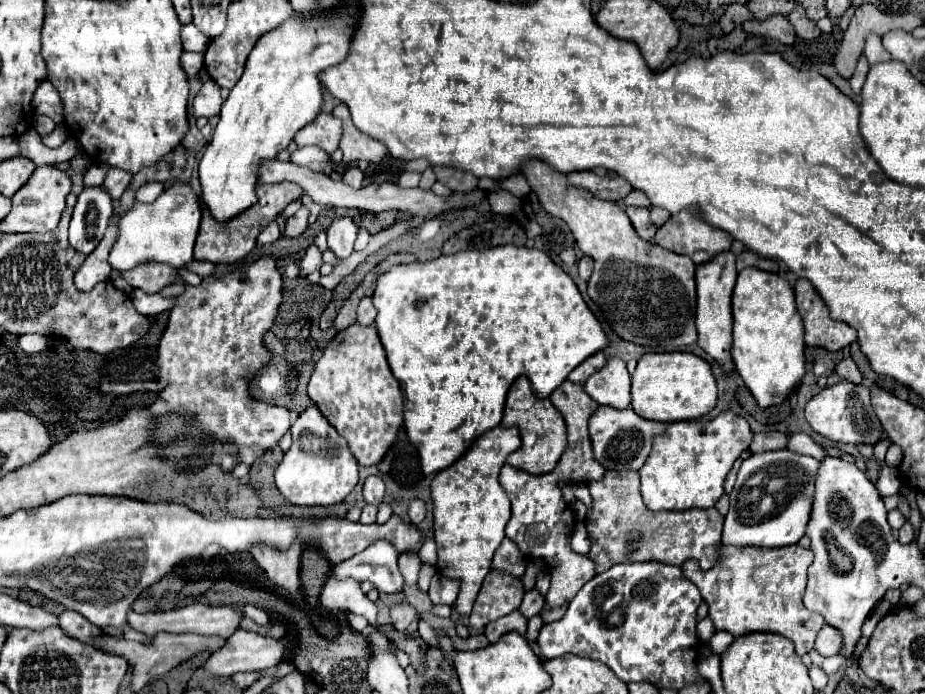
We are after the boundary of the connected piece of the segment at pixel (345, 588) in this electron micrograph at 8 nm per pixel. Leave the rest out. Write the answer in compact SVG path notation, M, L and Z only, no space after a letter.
M328 581L322 589L320 603L326 611L348 611L376 623L376 605L362 593L356 581Z

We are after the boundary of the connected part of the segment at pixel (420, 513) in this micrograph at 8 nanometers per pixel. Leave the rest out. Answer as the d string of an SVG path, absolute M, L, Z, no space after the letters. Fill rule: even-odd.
M422 499L412 501L410 509L408 509L408 515L410 515L410 523L422 523L424 517L426 517L426 503Z

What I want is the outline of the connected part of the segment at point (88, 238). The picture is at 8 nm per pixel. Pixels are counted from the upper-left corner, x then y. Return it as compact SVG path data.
M102 185L84 187L84 191L78 195L70 221L70 245L84 255L92 253L104 237L112 211L114 201Z

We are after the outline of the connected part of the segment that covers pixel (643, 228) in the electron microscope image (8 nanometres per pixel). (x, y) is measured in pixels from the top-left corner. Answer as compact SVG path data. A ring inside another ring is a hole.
M628 207L628 209L626 209L626 215L630 217L636 233L638 233L644 241L652 241L652 239L654 239L656 227L652 225L652 221L650 221L650 211L648 211L646 207Z

